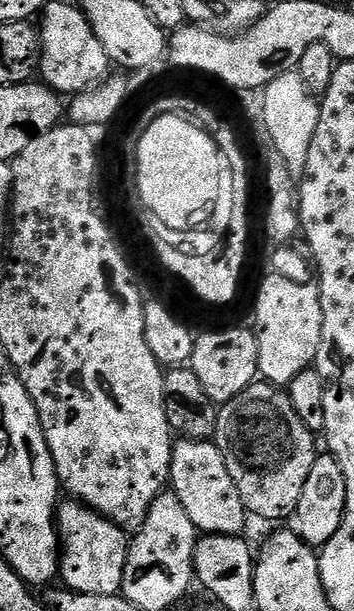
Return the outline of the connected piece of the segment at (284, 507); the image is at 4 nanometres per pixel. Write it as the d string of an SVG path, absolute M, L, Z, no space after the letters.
M256 381L241 393L237 393L237 397L222 404L217 411L217 435L229 451L231 446L230 454L235 454L247 470L241 475L238 484L244 499L247 500L248 508L254 514L256 511L259 515L287 515L298 508L305 481L309 481L309 469L313 469L317 458L316 436L307 428L305 421L297 413L290 394L282 386Z

